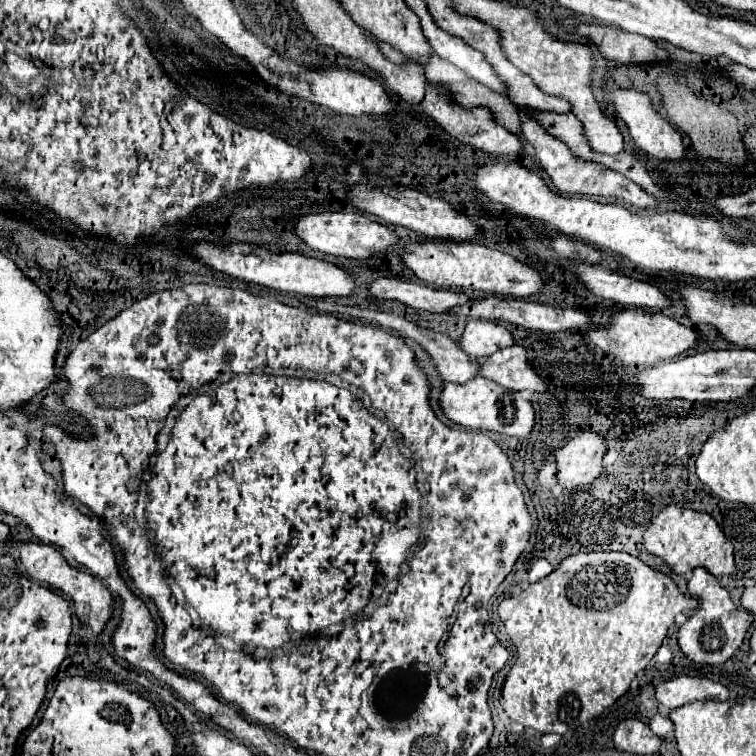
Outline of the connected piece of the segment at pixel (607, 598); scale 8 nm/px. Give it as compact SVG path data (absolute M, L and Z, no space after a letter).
M602 551L566 557L548 577L530 585L518 597L508 597L498 605L498 615L506 625L506 633L518 649L518 659L502 687L500 703L506 715L538 733L564 735L574 731L582 723L598 717L628 691L634 675L650 663L666 639L676 613L684 613L696 605L696 599L688 599L680 593L668 575L628 553Z

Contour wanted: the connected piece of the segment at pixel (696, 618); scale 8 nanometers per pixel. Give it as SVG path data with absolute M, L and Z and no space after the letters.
M694 569L688 579L688 593L698 599L698 611L678 629L678 645L688 655L690 661L700 665L720 665L734 655L734 651L744 641L748 627L754 623L754 615L732 603L730 593L720 585L720 581L706 569Z

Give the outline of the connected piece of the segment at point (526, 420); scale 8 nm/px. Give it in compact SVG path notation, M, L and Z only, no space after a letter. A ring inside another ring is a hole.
M476 377L464 385L444 381L444 391L440 395L440 407L444 409L444 415L448 419L474 431L494 431L494 433L526 439L534 429L532 403L522 399L518 391L504 389L498 383L484 379L484 377Z

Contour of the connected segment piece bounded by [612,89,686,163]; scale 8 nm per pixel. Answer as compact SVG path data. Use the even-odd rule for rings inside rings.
M616 89L612 93L612 103L614 103L614 109L616 109L618 117L626 121L634 143L646 155L654 155L658 161L668 161L668 163L684 161L684 157L686 157L684 137L664 117L660 117L658 111L654 111L650 99L644 93L638 93L634 89Z

